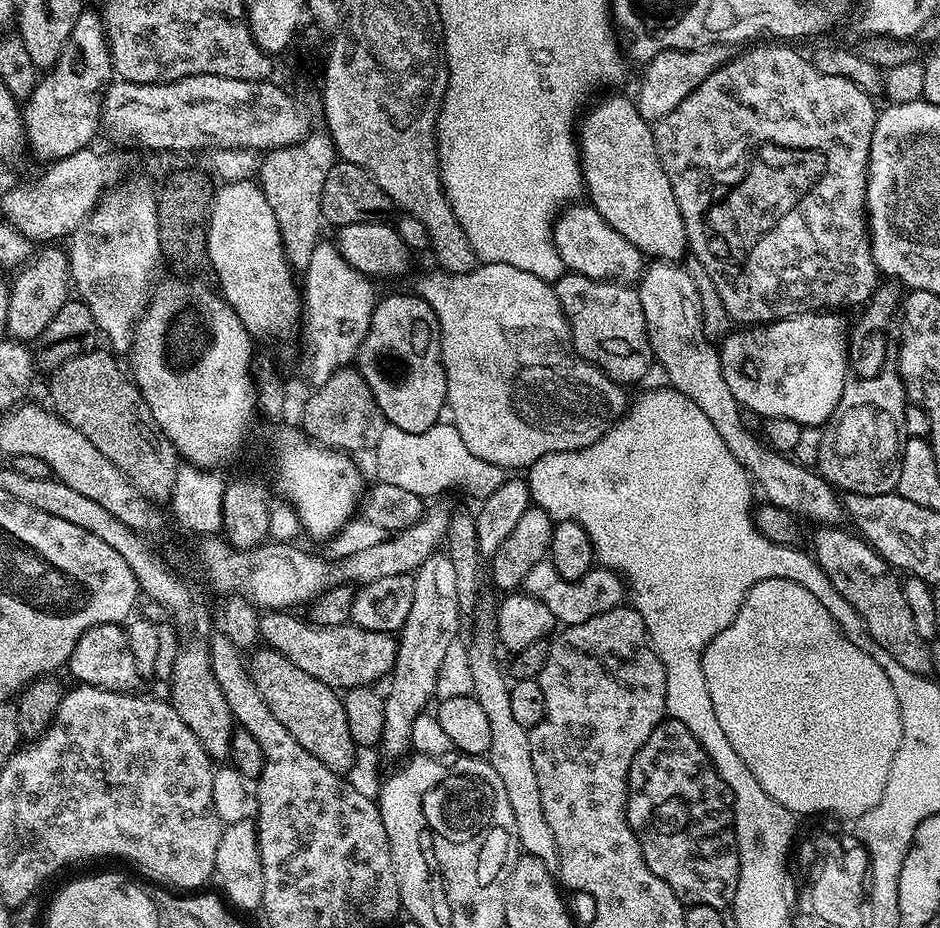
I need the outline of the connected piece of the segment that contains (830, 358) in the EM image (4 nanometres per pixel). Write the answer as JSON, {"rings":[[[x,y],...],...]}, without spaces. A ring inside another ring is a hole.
{"rings":[[[807,312],[801,316],[791,316],[785,320],[773,320],[771,324],[762,324],[759,326],[744,326],[739,330],[733,330],[724,337],[719,345],[720,361],[722,362],[722,378],[726,378],[726,386],[730,386],[730,394],[734,394],[734,398],[740,403],[741,409],[757,412],[760,418],[790,418],[800,425],[823,425],[832,416],[832,411],[836,408],[836,403],[840,400],[840,388],[838,387],[838,376],[832,373],[832,363],[843,365],[846,360],[843,351],[836,352],[836,347],[847,345],[849,333],[844,330],[843,326],[836,324],[836,320],[832,314],[824,312]]]}

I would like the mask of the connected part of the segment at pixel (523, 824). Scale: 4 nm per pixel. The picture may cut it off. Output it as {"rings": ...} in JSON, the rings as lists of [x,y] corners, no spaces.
{"rings":[[[475,617],[476,625],[472,628],[472,638],[467,641],[470,673],[473,678],[473,690],[478,706],[482,706],[487,721],[490,722],[490,746],[486,753],[489,764],[498,770],[502,786],[506,789],[506,798],[510,798],[510,810],[514,812],[514,826],[518,826],[520,847],[527,855],[542,858],[550,866],[557,863],[554,833],[550,831],[550,822],[546,822],[546,810],[542,810],[542,796],[538,794],[538,778],[534,778],[534,761],[530,758],[529,729],[523,728],[514,719],[510,710],[510,680],[500,669],[496,661],[496,617]]]}

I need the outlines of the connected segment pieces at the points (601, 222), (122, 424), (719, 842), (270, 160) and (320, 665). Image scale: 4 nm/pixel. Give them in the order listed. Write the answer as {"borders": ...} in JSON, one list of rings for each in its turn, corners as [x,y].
{"borders":[[[[588,202],[573,203],[561,211],[552,226],[552,241],[565,269],[591,280],[610,280],[632,286],[639,281],[646,267],[646,257],[638,250],[638,246],[634,246],[634,242],[626,242],[626,238],[622,238],[622,234],[618,234],[618,230],[614,230],[614,226],[610,226],[610,222],[606,222],[606,218],[602,218],[602,214],[598,214],[598,210]]],[[[108,350],[78,354],[70,362],[62,362],[51,373],[48,392],[57,416],[74,430],[85,434],[110,462],[131,481],[140,493],[153,502],[167,501],[177,484],[181,459],[179,452],[160,431],[150,406],[142,398],[127,371],[120,369],[117,357]]],[[[665,718],[654,730],[650,730],[650,738],[642,742],[638,754],[630,762],[628,771],[628,825],[642,846],[642,854],[646,858],[646,866],[662,882],[666,882],[674,890],[680,903],[714,906],[724,910],[734,898],[734,890],[738,890],[740,877],[740,851],[736,845],[736,827],[732,813],[732,791],[722,782],[718,770],[714,770],[711,758],[706,750],[682,726],[682,722]]],[[[320,130],[313,136],[312,133],[305,135],[291,146],[273,148],[265,156],[268,157],[265,160],[263,157],[258,164],[258,183],[266,194],[266,202],[270,202],[270,210],[274,210],[289,264],[293,269],[302,270],[310,262],[310,254],[314,254],[314,246],[321,239],[322,185],[326,182],[326,174],[330,174],[330,166],[338,159],[336,147],[327,131]]],[[[268,610],[259,619],[263,643],[290,659],[300,670],[337,690],[372,686],[391,673],[398,640],[391,632],[366,630],[354,623],[330,626],[307,624],[286,610]]]]}

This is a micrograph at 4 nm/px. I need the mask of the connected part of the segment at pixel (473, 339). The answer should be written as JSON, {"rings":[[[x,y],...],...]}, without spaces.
{"rings":[[[481,263],[469,272],[431,271],[424,272],[417,278],[414,292],[431,306],[440,323],[440,350],[448,387],[446,408],[449,413],[452,411],[451,423],[455,424],[458,433],[462,436],[462,442],[466,444],[471,454],[505,470],[511,470],[511,468],[524,470],[546,454],[573,452],[598,442],[598,438],[604,436],[610,425],[624,415],[630,403],[629,397],[624,397],[625,389],[621,385],[615,384],[596,365],[583,360],[576,352],[576,348],[572,344],[572,332],[568,329],[568,320],[556,297],[556,289],[549,281],[538,278],[534,274],[526,274],[526,270],[518,270],[518,266],[506,266],[505,264]]]}

